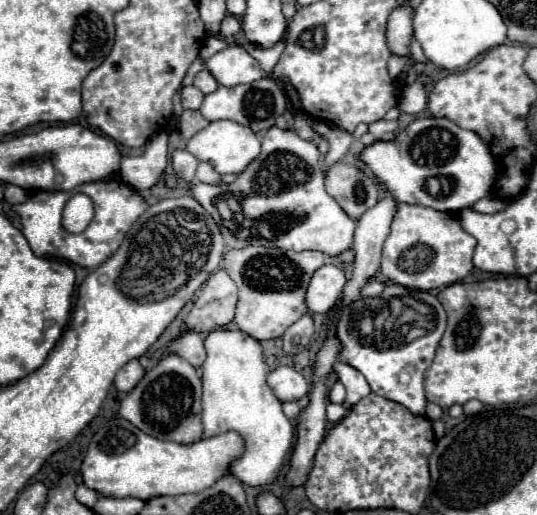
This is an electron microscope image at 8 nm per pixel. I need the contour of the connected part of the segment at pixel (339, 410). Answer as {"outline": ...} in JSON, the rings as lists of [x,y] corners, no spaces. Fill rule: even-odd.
{"outline":[[[330,402],[328,404],[328,410],[326,410],[326,416],[328,416],[328,422],[338,422],[342,416],[346,414],[346,408],[344,404],[336,404],[336,402]]]}

